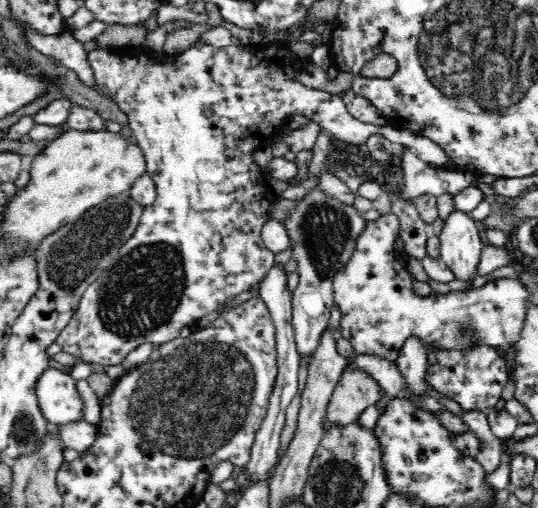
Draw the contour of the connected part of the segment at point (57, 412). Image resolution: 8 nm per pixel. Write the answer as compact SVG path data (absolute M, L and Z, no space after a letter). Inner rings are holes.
M53 364L39 382L37 394L44 417L52 428L84 420L84 398L78 392L76 380Z

